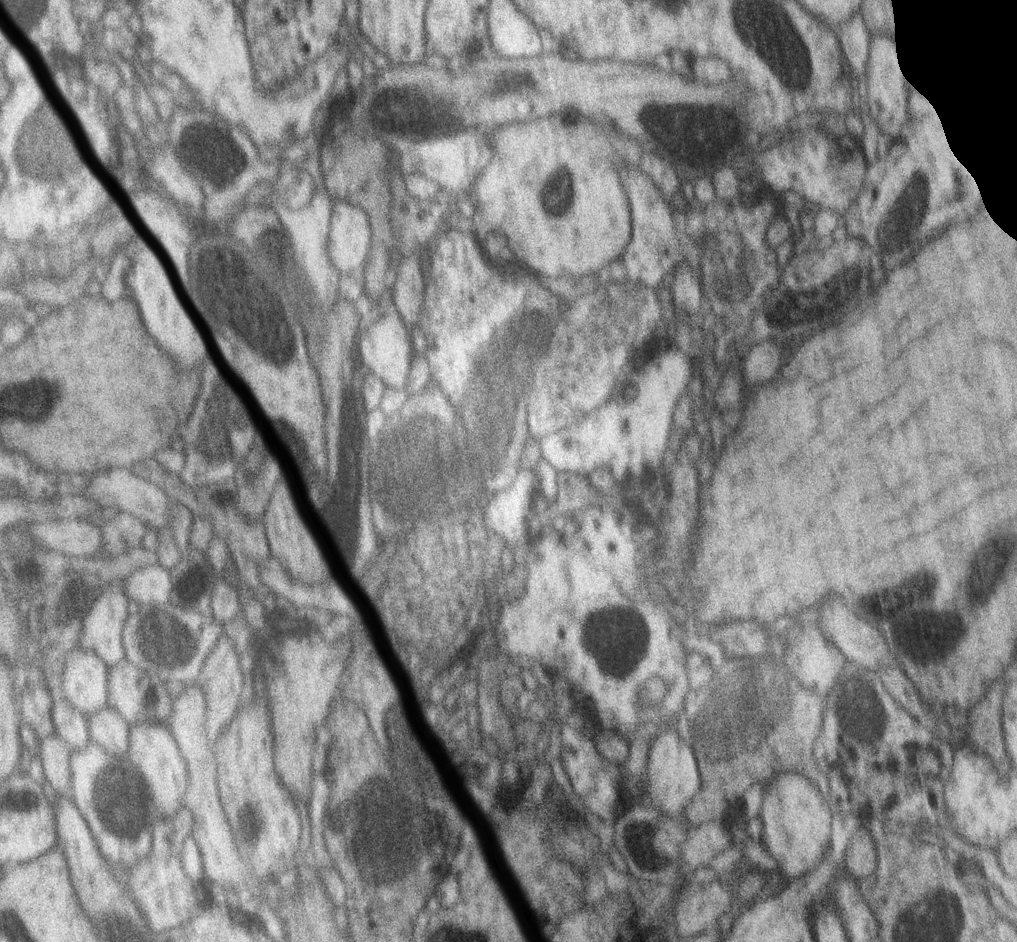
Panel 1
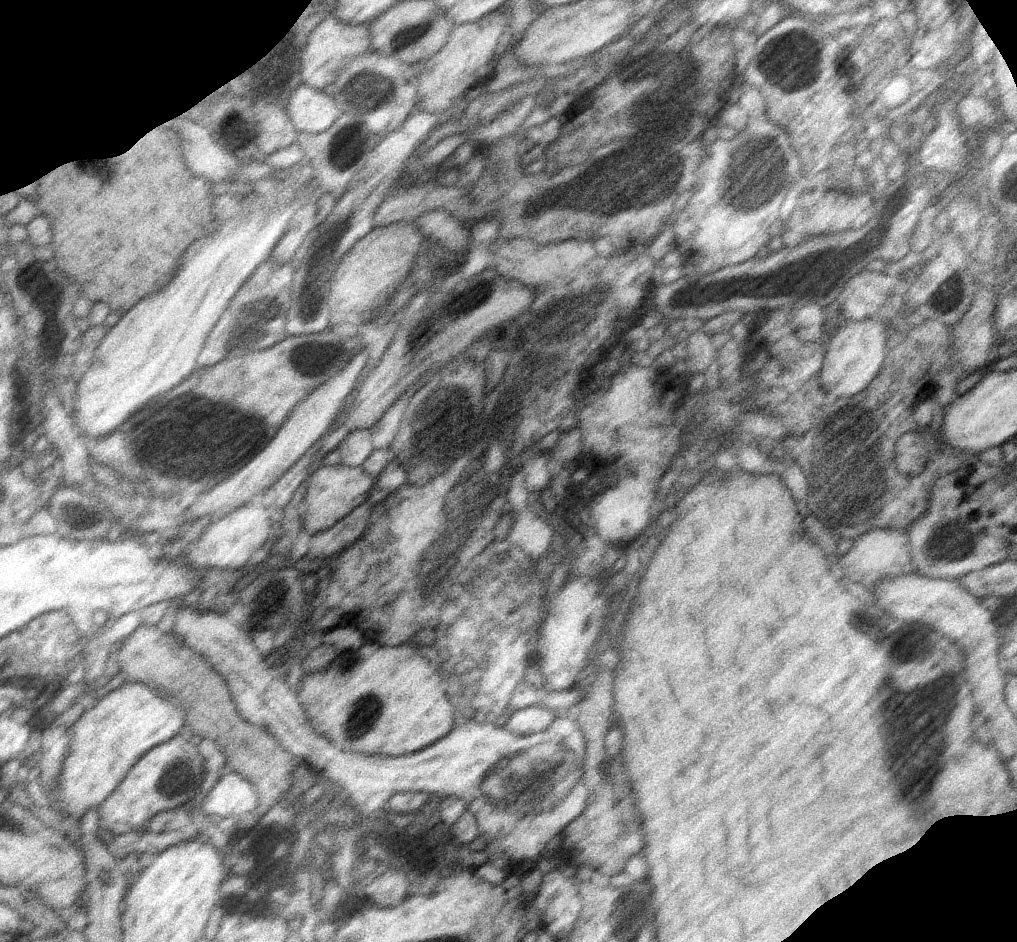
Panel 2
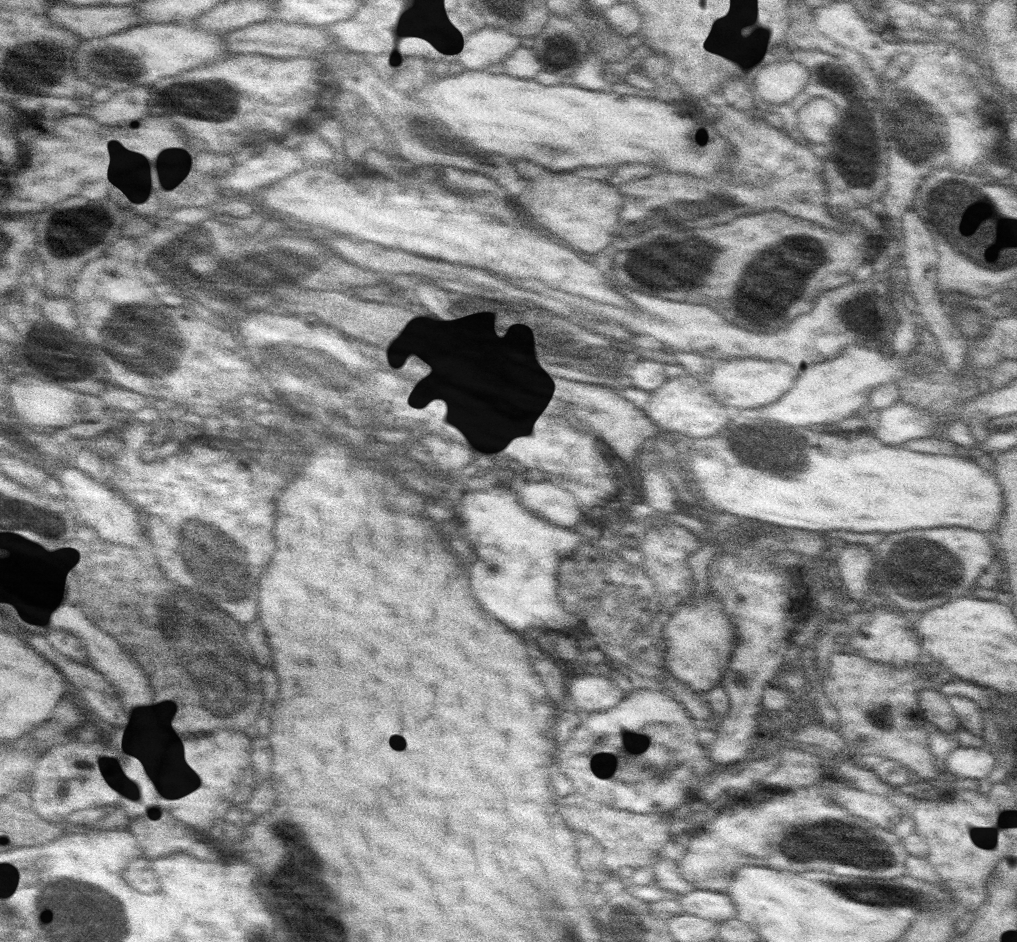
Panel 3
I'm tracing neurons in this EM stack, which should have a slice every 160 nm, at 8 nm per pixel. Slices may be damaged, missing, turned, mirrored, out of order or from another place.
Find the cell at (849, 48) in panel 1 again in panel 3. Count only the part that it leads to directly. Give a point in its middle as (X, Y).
(714, 906)

